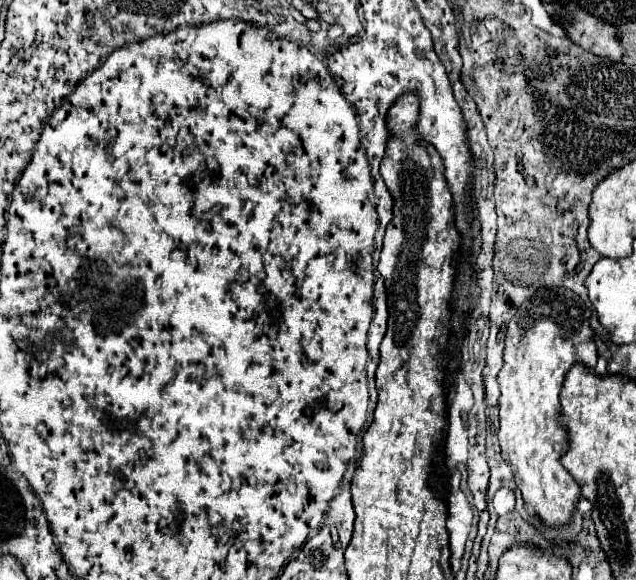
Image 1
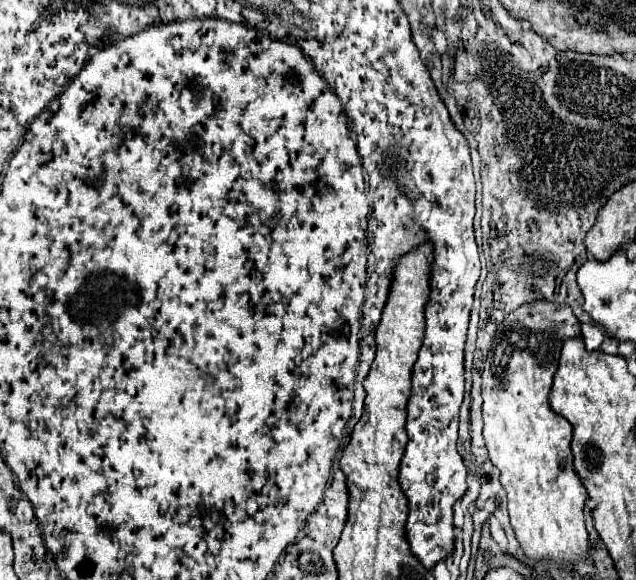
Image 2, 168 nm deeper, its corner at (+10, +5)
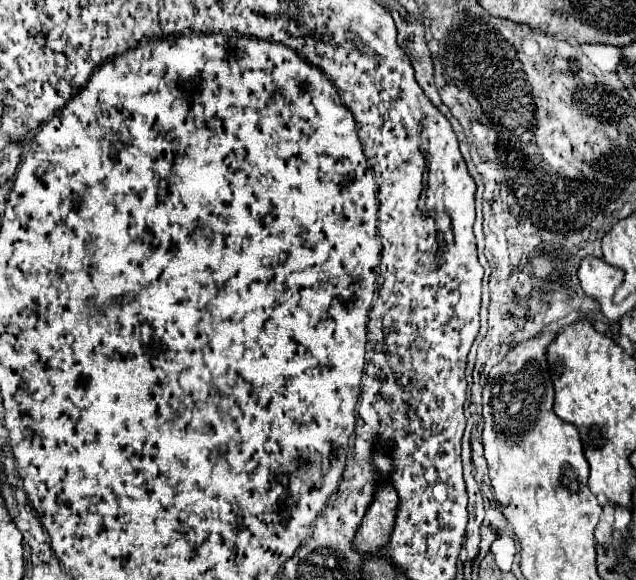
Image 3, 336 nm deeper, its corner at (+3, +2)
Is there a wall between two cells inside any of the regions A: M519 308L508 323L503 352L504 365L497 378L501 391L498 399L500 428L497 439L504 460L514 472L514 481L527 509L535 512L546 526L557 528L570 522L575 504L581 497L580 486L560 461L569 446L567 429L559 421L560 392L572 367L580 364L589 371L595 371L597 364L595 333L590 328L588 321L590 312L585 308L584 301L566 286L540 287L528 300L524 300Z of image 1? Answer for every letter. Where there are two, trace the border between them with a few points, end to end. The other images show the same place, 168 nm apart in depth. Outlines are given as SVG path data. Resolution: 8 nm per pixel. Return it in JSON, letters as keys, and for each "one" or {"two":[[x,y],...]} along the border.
{"A":"one"}

